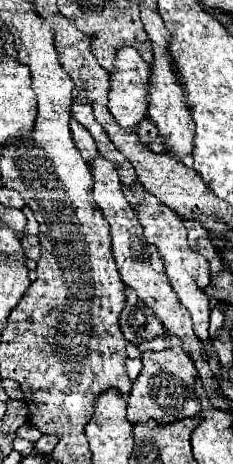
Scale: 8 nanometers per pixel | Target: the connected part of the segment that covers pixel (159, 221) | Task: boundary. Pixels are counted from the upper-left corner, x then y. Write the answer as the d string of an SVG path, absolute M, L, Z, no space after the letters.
M74 101L72 107L70 107L70 111L72 111L72 117L74 117L80 125L84 125L84 127L90 131L90 135L94 137L96 147L98 147L98 153L100 153L104 159L108 159L108 161L114 163L114 167L116 167L116 171L118 171L118 175L120 175L120 183L122 183L122 187L124 187L124 195L126 195L126 199L132 203L132 207L136 209L138 219L140 219L142 227L144 227L144 237L146 237L146 241L158 247L158 251L160 251L160 255L162 255L162 259L164 259L164 265L166 265L166 275L168 275L168 279L170 279L170 283L172 283L172 287L174 287L178 299L182 301L182 305L184 305L184 307L190 311L190 315L192 315L196 337L208 343L210 299L208 299L208 295L202 291L202 289L210 283L210 269L208 269L206 257L202 257L202 255L198 255L196 251L190 249L184 221L182 221L168 205L160 203L152 193L148 193L148 191L142 187L142 183L138 181L138 177L136 177L136 173L134 173L132 163L114 147L114 143L110 141L110 137L106 135L106 131L100 127L100 123L96 123L92 105L90 105L88 101Z

